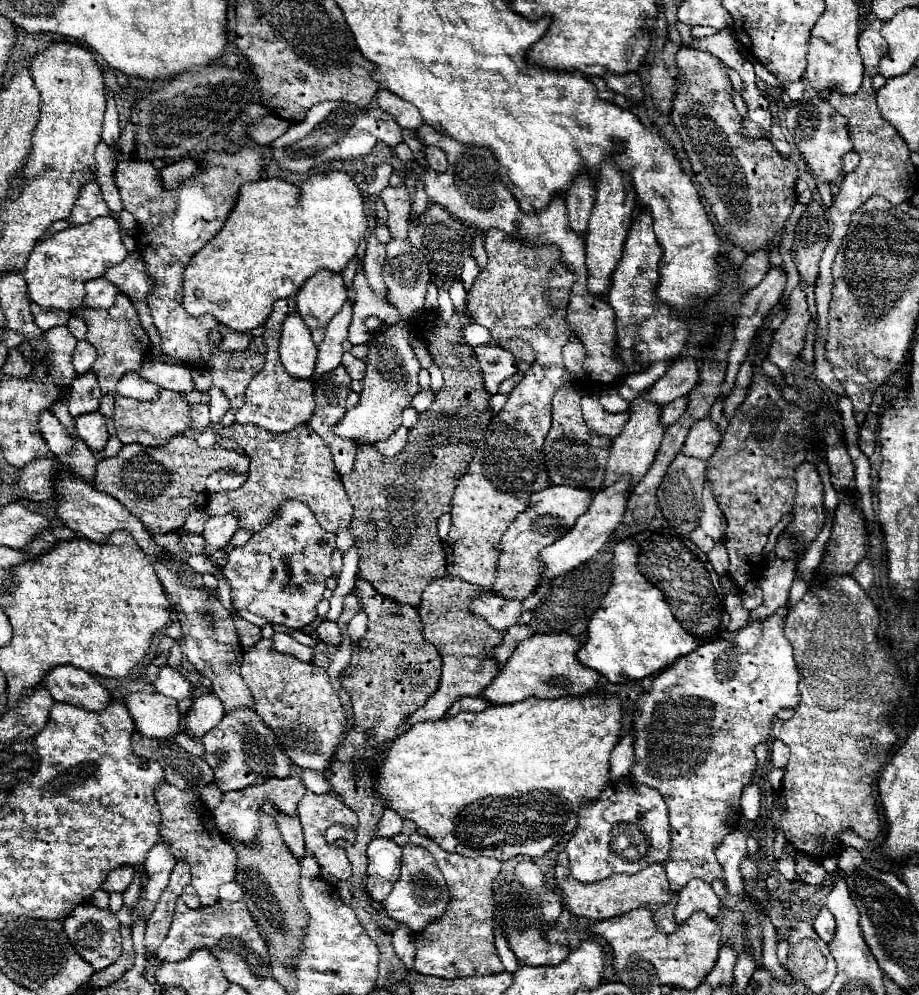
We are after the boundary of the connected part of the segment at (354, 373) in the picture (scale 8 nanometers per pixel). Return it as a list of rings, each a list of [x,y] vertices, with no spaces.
[[[344,352],[344,356],[342,356],[342,366],[344,366],[346,372],[350,374],[350,378],[354,378],[354,380],[362,380],[362,378],[364,378],[364,372],[366,372],[364,360],[354,358],[350,352]]]

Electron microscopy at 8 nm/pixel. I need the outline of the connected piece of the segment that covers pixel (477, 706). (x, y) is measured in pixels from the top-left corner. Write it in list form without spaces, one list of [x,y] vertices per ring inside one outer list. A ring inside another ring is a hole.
[[[482,694],[480,696],[462,696],[450,706],[448,716],[456,716],[460,710],[478,710],[480,712],[480,710],[484,710],[488,706],[490,706],[490,702]]]

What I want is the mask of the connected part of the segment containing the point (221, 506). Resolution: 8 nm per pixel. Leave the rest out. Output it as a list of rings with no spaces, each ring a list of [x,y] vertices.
[[[232,424],[228,428],[216,430],[220,438],[232,438],[238,442],[238,446],[244,450],[244,454],[250,458],[250,470],[248,480],[244,486],[232,492],[218,492],[208,496],[206,512],[210,516],[218,514],[230,514],[236,512],[240,520],[240,528],[248,530],[250,534],[260,532],[274,520],[278,508],[286,500],[298,500],[306,504],[318,524],[328,532],[338,532],[338,528],[348,528],[352,520],[352,504],[344,492],[344,486],[340,478],[316,478],[316,462],[320,462],[320,456],[328,448],[326,442],[308,426],[292,428],[290,432],[272,434],[260,426],[240,426]]]

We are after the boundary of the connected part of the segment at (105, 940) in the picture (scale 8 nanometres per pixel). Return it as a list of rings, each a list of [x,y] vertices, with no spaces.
[[[80,904],[74,912],[64,920],[64,930],[76,948],[76,952],[92,964],[94,970],[104,970],[106,966],[114,964],[122,952],[122,936],[120,936],[120,922],[116,914],[110,910],[100,910],[92,904]]]

